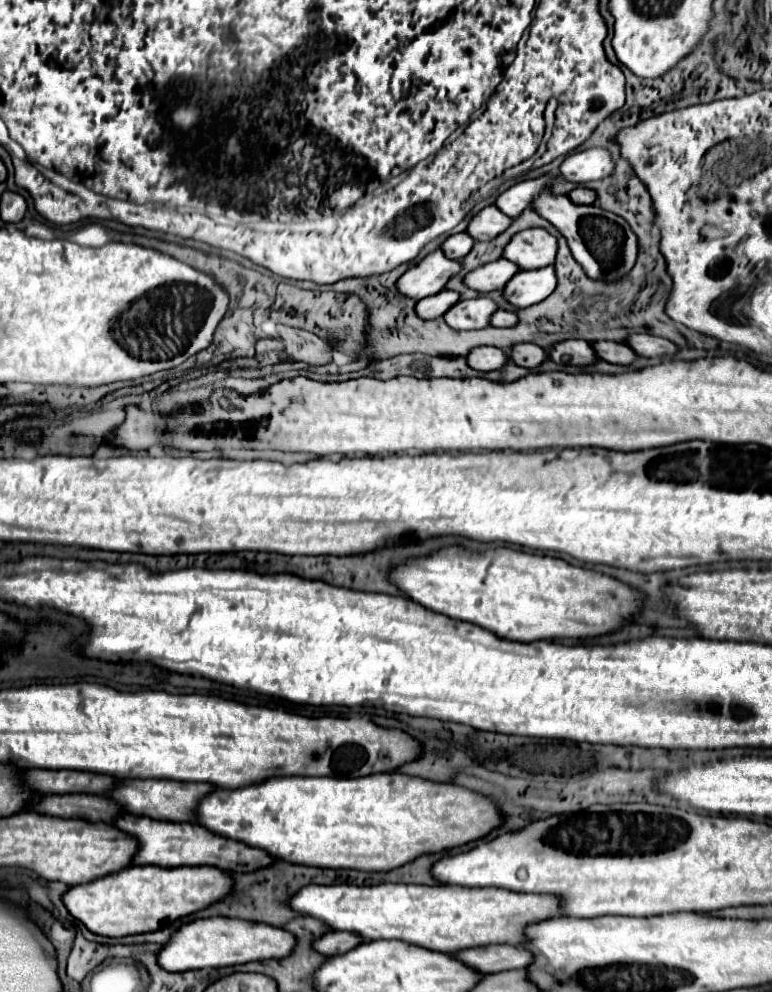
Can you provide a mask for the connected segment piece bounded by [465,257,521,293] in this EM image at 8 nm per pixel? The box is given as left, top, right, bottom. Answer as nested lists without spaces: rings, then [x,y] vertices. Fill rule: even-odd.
[[[501,257],[495,263],[487,263],[487,265],[475,269],[475,271],[467,273],[465,285],[475,289],[475,291],[489,293],[489,291],[495,291],[495,289],[503,289],[507,285],[507,281],[511,281],[511,277],[519,271],[521,271],[519,265]]]

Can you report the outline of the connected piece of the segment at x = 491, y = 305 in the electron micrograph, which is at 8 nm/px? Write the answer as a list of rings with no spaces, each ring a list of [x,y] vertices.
[[[477,297],[477,299],[465,299],[453,305],[453,309],[443,315],[447,325],[453,329],[485,329],[491,325],[491,315],[499,309],[499,305],[489,297]]]

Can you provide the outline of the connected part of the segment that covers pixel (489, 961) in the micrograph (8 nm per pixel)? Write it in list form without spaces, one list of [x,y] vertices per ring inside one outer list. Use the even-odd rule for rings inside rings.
[[[515,945],[471,947],[471,949],[453,953],[453,957],[479,973],[525,969],[527,961],[531,959],[531,957],[527,957],[527,951],[523,947],[515,947]]]

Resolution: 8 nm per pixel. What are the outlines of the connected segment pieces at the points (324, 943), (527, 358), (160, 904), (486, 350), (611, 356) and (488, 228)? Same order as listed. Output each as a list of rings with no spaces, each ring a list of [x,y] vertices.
[[[325,933],[323,937],[313,941],[313,949],[325,957],[331,955],[339,955],[339,953],[347,953],[349,949],[353,949],[359,941],[359,937],[355,937],[355,933]]]
[[[523,343],[523,345],[515,345],[515,349],[509,351],[509,357],[511,357],[511,361],[515,365],[527,367],[527,369],[535,369],[543,361],[549,359],[549,353],[543,347],[539,347],[539,345],[531,345],[531,343],[527,345],[527,343]]]
[[[137,867],[115,871],[83,885],[69,887],[63,893],[63,905],[91,933],[105,937],[125,937],[157,931],[163,921],[175,921],[219,901],[227,889],[227,873],[215,867]]]
[[[479,347],[467,355],[467,361],[477,371],[497,371],[509,363],[509,357],[503,349],[497,347]]]
[[[599,341],[593,343],[595,351],[599,353],[599,357],[607,363],[617,363],[617,365],[631,365],[637,359],[637,353],[627,347],[627,343],[607,343],[607,341]]]
[[[489,205],[471,219],[467,233],[471,233],[475,241],[491,241],[499,233],[503,233],[503,229],[509,229],[511,223],[513,223],[511,217],[501,213],[495,205]]]

